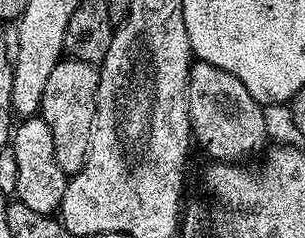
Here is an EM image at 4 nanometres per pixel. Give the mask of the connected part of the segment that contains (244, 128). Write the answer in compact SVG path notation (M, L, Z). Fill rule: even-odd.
M198 61L189 76L189 128L194 139L205 145L210 159L240 163L266 145L265 111L262 103L247 100L247 88L231 72ZM262 145L262 146L261 146ZM261 146L261 147L260 147Z

